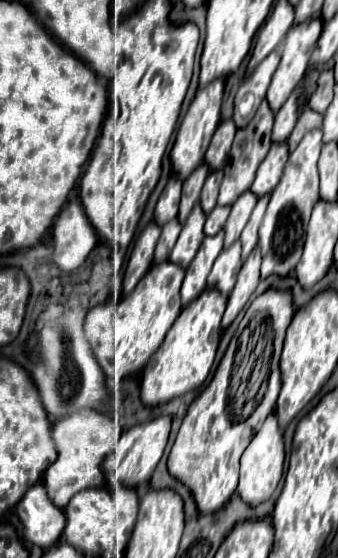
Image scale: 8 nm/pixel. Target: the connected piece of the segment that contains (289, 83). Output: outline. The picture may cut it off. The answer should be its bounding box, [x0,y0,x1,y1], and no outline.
[266,16,322,112]

